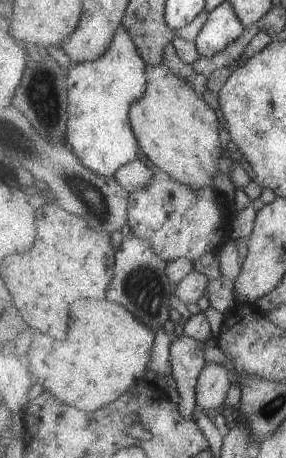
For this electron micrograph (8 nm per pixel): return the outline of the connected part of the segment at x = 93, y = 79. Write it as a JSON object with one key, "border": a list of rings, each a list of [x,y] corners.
{"border":[[[122,24],[103,56],[69,68],[67,84],[70,117],[65,140],[81,162],[94,173],[111,177],[119,167],[137,159],[140,144],[130,121],[130,110],[132,104],[147,90],[147,65],[131,33]]]}

